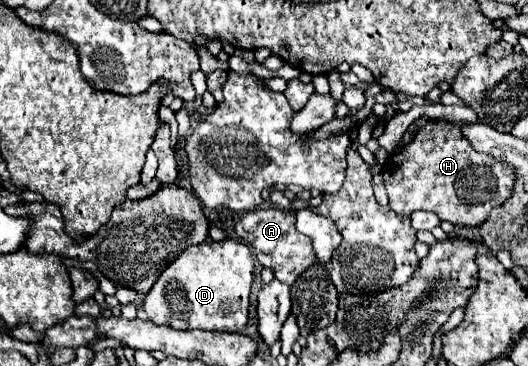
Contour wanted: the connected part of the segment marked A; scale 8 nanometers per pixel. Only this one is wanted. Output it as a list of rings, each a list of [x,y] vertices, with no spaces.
[[[267,208],[267,210],[257,210],[257,212],[247,212],[237,224],[235,224],[235,234],[247,242],[249,246],[253,246],[257,260],[261,262],[261,266],[267,266],[275,272],[275,278],[279,282],[285,284],[293,284],[297,280],[297,276],[301,272],[305,272],[311,264],[317,262],[315,250],[311,246],[311,240],[307,240],[307,236],[303,236],[301,232],[297,232],[295,228],[295,214],[287,212],[287,210],[275,210],[275,208]]]

